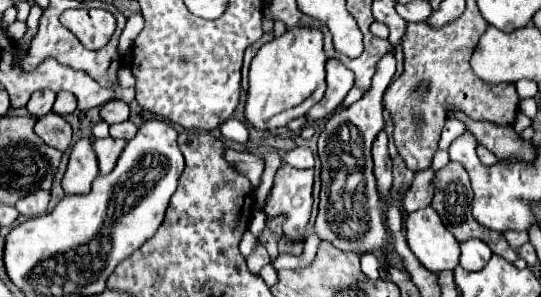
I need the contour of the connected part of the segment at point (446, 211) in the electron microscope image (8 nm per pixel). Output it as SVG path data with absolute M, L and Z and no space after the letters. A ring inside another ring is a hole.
M449 162L445 168L441 168L439 172L435 172L433 188L435 188L435 196L433 196L431 206L433 206L435 212L441 216L445 228L447 228L459 242L477 238L477 240L483 240L483 242L491 248L493 254L503 256L503 258L509 260L509 262L515 262L515 260L519 258L519 252L509 246L509 242L505 240L503 234L493 232L493 230L489 230L489 228L483 228L483 226L471 216L471 196L473 196L473 190L471 190L469 176L467 176L465 168L463 168L459 162Z

